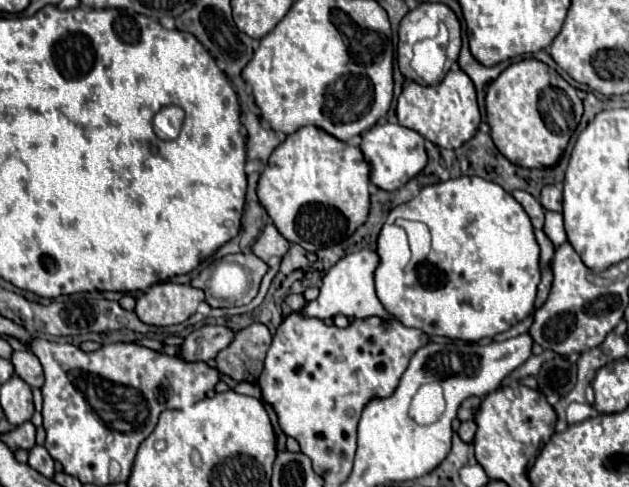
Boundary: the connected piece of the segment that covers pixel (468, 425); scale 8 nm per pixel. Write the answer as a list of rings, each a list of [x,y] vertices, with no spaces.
[[[472,420],[470,422],[462,422],[460,428],[458,428],[458,436],[466,444],[470,444],[474,440],[474,432],[476,432],[476,424]]]

